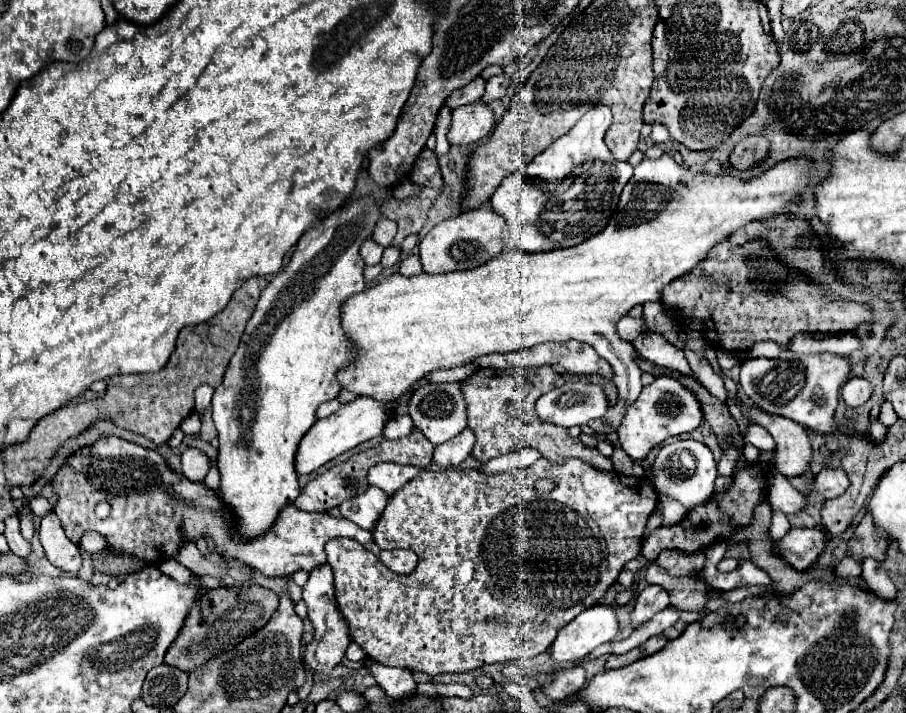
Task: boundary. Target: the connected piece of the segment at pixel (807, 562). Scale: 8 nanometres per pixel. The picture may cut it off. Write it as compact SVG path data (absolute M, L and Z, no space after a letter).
M792 527L782 539L774 543L774 553L782 557L790 567L808 569L824 549L824 533L820 529Z

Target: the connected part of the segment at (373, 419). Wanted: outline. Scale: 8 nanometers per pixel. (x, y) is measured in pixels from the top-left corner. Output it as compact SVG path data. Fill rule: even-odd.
M358 397L350 403L340 405L340 409L336 413L332 413L326 419L316 421L316 425L308 431L308 435L304 435L304 441L300 441L300 449L296 449L296 473L298 475L306 475L316 471L318 467L322 467L324 463L332 461L334 457L342 455L344 451L374 439L382 435L382 427L388 421L388 417L392 417L398 409L398 403L382 403L370 397Z

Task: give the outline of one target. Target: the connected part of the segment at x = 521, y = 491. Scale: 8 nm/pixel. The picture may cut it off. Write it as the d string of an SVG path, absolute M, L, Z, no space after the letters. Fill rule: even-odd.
M538 459L532 467L516 469L500 475L484 475L476 469L450 469L450 471L420 471L416 479L406 483L396 495L390 497L382 517L374 527L374 539L378 545L386 547L408 547L418 553L418 567L410 575L392 575L392 571L368 549L352 539L332 539L326 545L328 565L334 571L334 585L336 585L336 601L344 617L350 621L350 635L352 639L366 651L370 659L380 665L404 667L410 671L420 671L426 675L440 675L440 673L462 673L472 671L482 665L490 663L504 663L512 659L530 659L538 653L550 649L552 641L556 639L558 629L562 629L568 621L572 621L578 613L592 607L610 585L616 583L620 569L640 553L640 543L644 535L644 527L648 517L654 513L658 505L658 493L646 477L628 477L616 471L598 471L584 461L566 461L564 465L554 465L548 459ZM538 479L552 479L556 489L548 495L538 495L534 491L534 483Z

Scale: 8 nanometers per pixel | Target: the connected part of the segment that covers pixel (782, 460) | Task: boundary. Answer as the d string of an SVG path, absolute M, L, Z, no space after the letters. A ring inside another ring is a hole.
M736 399L740 411L756 425L762 425L776 439L776 471L786 477L800 477L812 463L812 445L804 427L792 419L764 413L750 403Z

